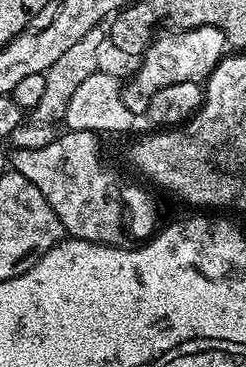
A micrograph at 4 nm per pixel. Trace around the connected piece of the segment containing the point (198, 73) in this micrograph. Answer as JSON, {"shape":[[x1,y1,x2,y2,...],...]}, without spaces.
{"shape":[[202,26,191,31,168,33,155,38,141,56,141,65,132,81,123,88,125,104,136,117,143,116,158,90,182,82,203,82,227,52,228,44,222,30]]}

